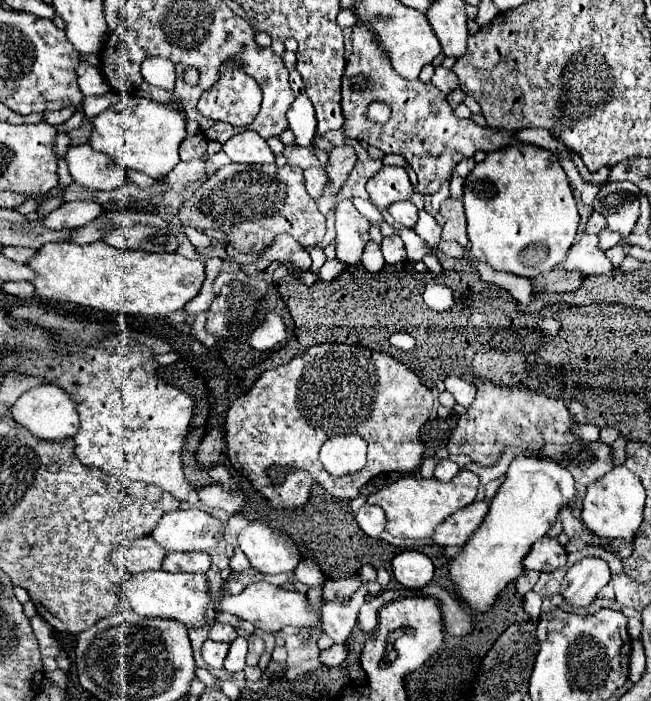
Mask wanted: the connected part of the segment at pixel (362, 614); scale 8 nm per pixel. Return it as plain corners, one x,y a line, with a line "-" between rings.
385,590
383,594
379,594
377,598
369,598
363,602
363,606
359,608
359,618
357,618
357,624
363,632
371,632
373,628
378,625
378,612
379,608
383,608
387,602
391,600
397,600
397,596
403,596
407,594
407,590
395,590
395,592
389,592

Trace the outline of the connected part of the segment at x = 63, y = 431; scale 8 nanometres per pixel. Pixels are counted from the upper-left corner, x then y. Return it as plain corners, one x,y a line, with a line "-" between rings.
41,384
21,394
21,398
13,404
11,416
29,432
33,432
33,436
43,438
43,440
61,440
61,438
73,436
79,428
77,402
67,390
59,388
57,384

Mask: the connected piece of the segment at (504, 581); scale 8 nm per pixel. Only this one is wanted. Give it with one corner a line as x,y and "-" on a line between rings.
519,454
509,466
507,480
501,484
499,492
489,504
489,514
465,544
463,552
451,560
449,574
457,586
457,594
475,610
489,610
499,592
523,572
521,560
535,544
543,538
555,524
557,516
565,506
569,506
575,496
575,480
557,464
553,458
545,456
525,456

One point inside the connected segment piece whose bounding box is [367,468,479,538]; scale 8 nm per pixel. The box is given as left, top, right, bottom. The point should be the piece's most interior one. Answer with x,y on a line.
415,506

